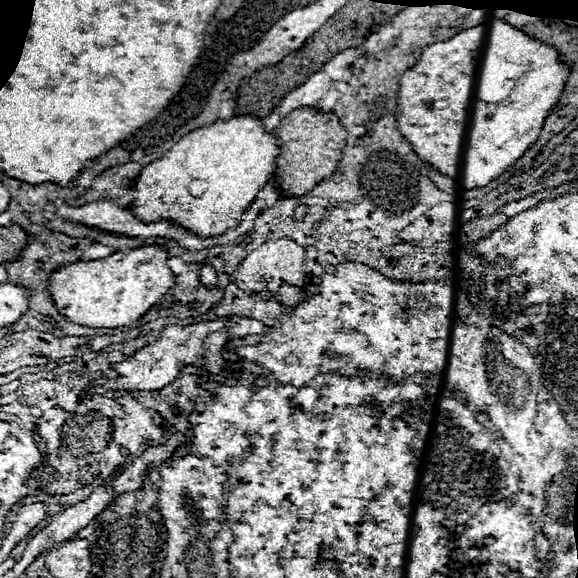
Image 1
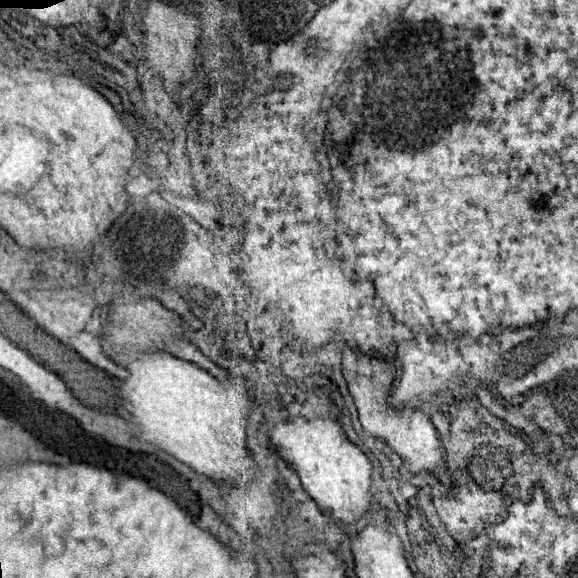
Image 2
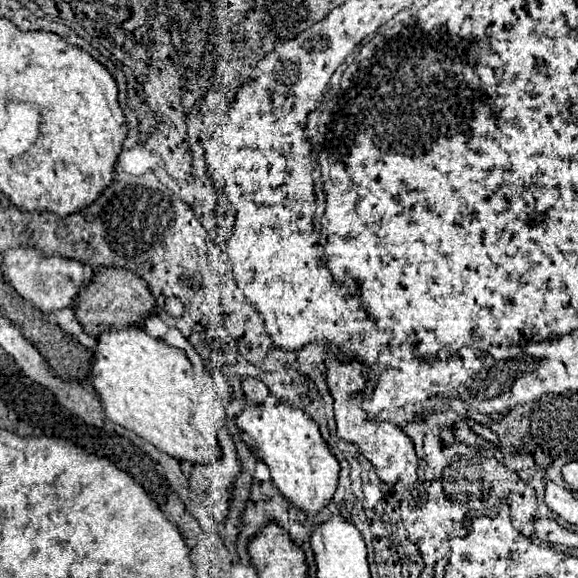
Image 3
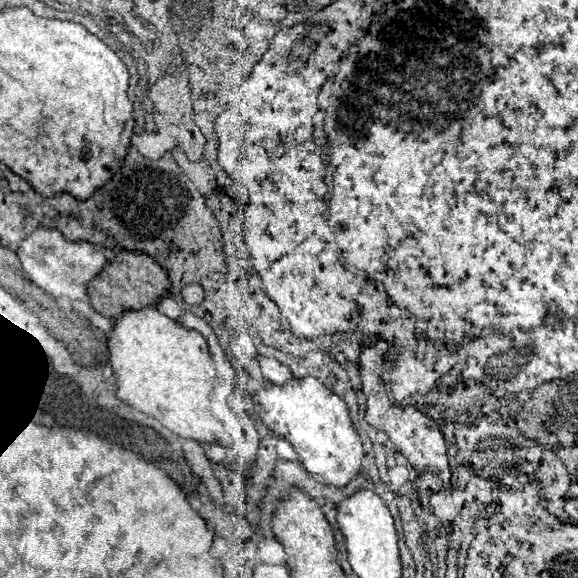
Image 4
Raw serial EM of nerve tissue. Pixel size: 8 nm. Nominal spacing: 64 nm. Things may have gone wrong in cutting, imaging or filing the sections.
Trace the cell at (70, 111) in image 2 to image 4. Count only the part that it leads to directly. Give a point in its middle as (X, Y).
(53, 101)

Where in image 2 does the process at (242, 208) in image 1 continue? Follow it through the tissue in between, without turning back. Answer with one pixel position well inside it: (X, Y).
(177, 406)

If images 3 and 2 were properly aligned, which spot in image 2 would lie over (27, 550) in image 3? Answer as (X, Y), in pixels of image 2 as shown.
(66, 577)

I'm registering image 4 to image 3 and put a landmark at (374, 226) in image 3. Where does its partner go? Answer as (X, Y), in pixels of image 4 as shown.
(394, 208)

